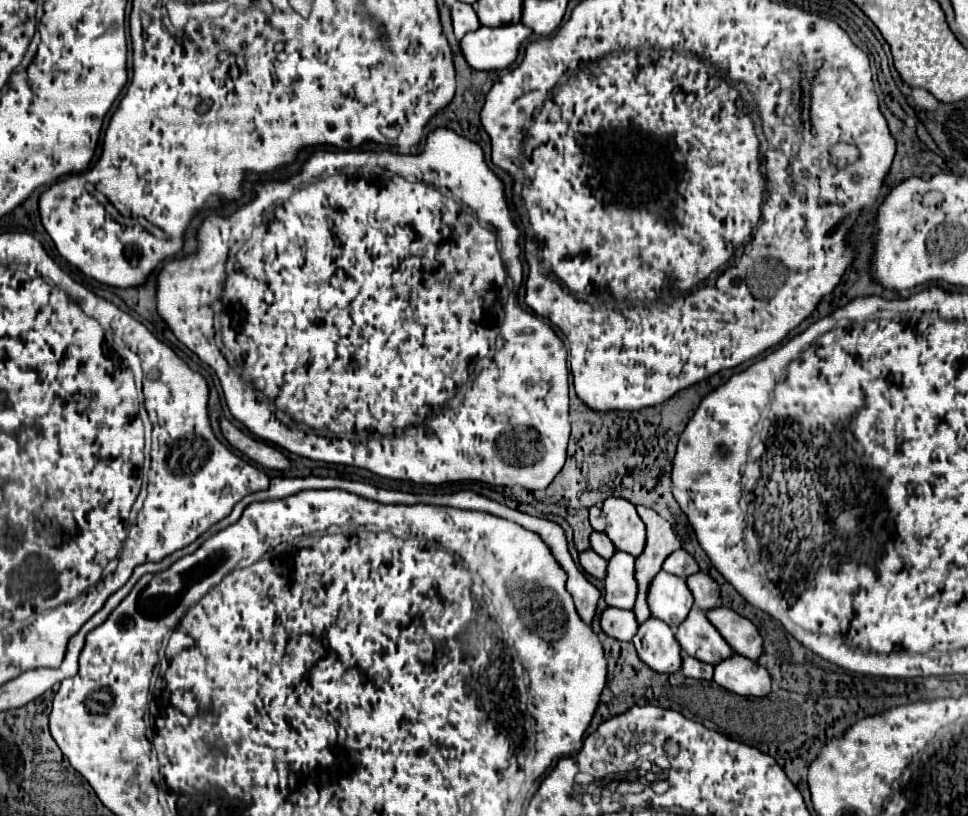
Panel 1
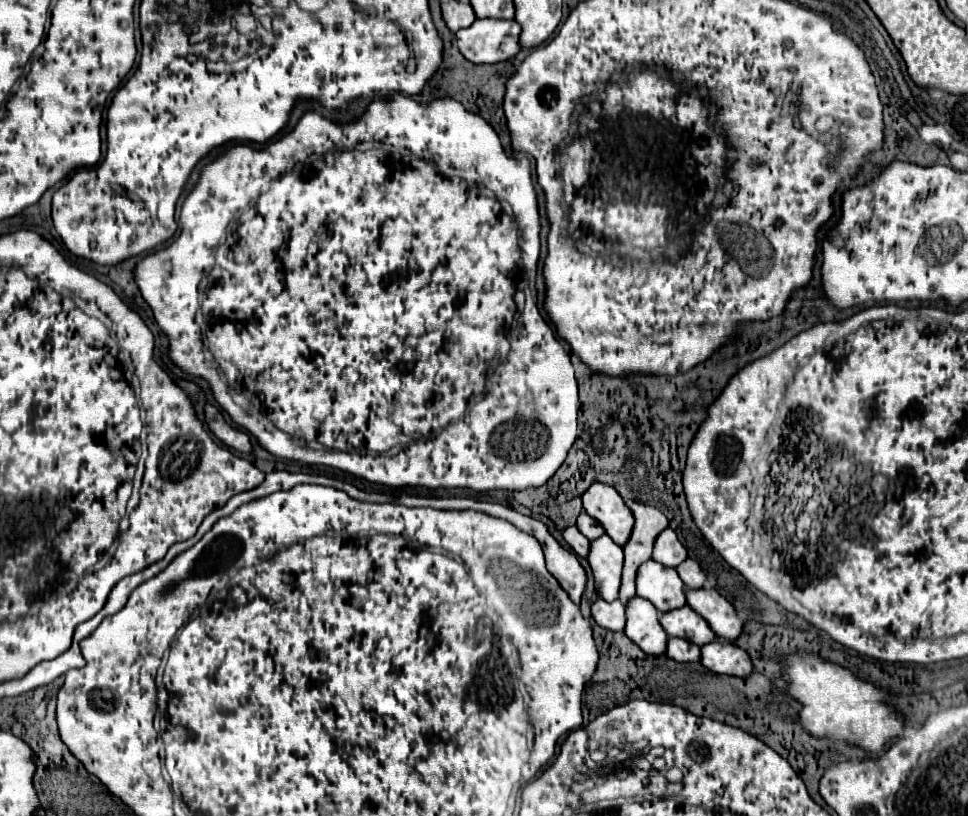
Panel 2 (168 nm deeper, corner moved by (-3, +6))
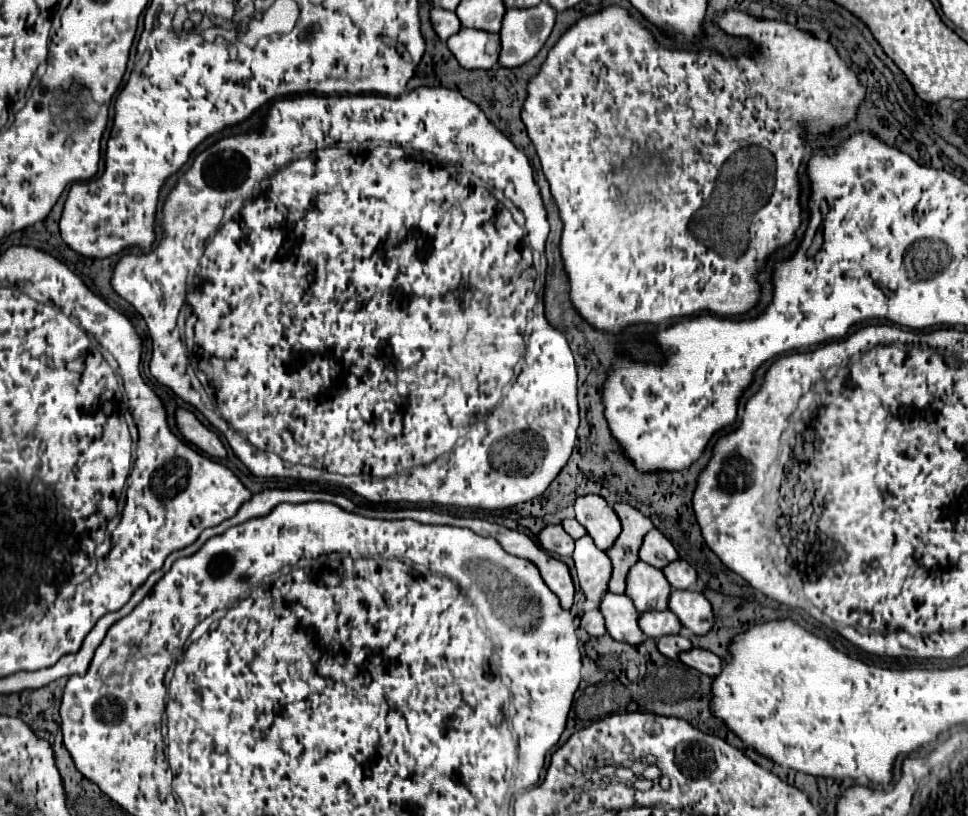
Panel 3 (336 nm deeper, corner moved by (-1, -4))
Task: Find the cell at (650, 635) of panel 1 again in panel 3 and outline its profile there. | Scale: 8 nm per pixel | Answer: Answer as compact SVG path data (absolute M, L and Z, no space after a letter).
M606 592L606 596L602 598L602 604L598 608L604 614L606 630L614 640L626 642L630 646L642 644L644 632L638 624L640 612L634 608L634 604L626 596Z

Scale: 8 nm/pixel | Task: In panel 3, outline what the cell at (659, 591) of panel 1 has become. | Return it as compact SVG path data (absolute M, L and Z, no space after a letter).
M638 562L630 568L626 580L626 596L634 602L638 612L652 612L652 610L668 610L672 588L662 570L656 570L650 564Z

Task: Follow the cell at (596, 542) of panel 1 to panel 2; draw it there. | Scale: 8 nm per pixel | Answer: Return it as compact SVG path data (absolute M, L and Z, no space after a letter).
M582 512L582 514L578 516L576 528L578 528L586 538L590 538L590 540L596 540L596 538L600 538L600 536L604 534L604 528L600 526L600 522L596 522L594 518L590 518L586 512Z

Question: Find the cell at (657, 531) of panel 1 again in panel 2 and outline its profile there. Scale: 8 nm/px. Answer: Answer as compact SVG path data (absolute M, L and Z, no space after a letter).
M626 500L626 506L634 514L634 528L628 542L624 544L624 570L622 570L622 584L618 594L618 600L624 604L636 596L636 588L634 588L636 570L642 562L652 558L654 540L668 526L666 516L652 506L634 500Z

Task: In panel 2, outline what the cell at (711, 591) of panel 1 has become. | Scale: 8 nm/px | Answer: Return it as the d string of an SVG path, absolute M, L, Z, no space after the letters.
M686 558L686 562L682 562L680 566L676 566L678 576L682 578L682 582L686 584L686 588L702 588L704 586L704 572L700 570L698 562L694 562L692 558Z

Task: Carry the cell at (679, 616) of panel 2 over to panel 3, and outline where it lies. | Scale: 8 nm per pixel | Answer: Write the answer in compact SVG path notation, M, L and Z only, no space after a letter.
M670 610L666 612L644 612L640 614L642 632L650 638L662 638L662 636L676 636L682 634L682 624L678 616L674 616Z

